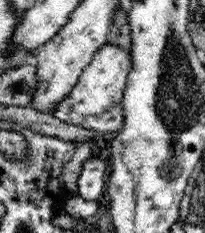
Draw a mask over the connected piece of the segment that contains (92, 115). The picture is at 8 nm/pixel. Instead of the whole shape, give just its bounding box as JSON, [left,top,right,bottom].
[52,43,132,133]

